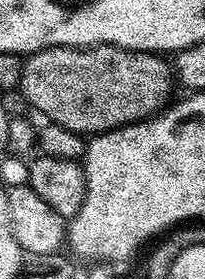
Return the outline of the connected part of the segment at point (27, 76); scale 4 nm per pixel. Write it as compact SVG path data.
M100 43L98 47L48 47L42 51L34 51L23 62L23 75L21 77L20 92L30 108L34 107L50 123L58 123L64 129L73 130L75 134L84 137L102 135L105 131L114 131L120 127L126 127L132 123L138 123L140 119L147 119L150 115L157 114L170 102L173 87L175 88L175 76L168 58L151 51L128 51L122 47L112 47L106 43Z

